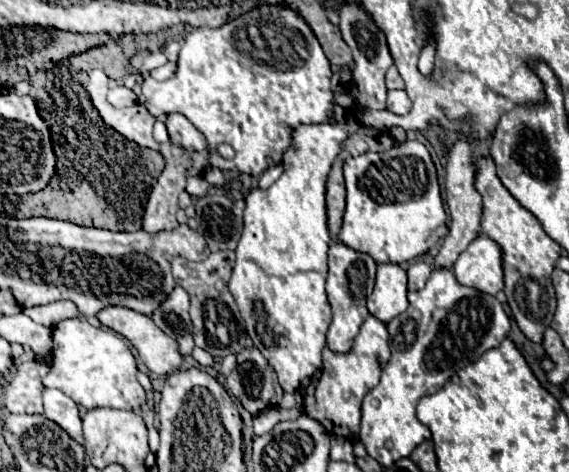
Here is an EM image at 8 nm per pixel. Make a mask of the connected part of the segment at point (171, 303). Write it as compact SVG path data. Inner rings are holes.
M175 287L167 299L153 311L151 321L169 337L173 337L179 343L181 355L191 355L193 351L193 337L191 337L191 319L189 319L189 295L183 287Z

